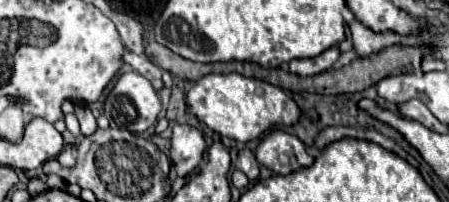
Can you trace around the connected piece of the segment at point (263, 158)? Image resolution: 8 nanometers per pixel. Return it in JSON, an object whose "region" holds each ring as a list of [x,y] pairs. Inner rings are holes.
{"region":[[[285,130],[267,132],[255,148],[255,158],[275,174],[291,174],[303,166],[313,164],[313,158],[307,154],[305,144],[295,134],[289,134]]]}

